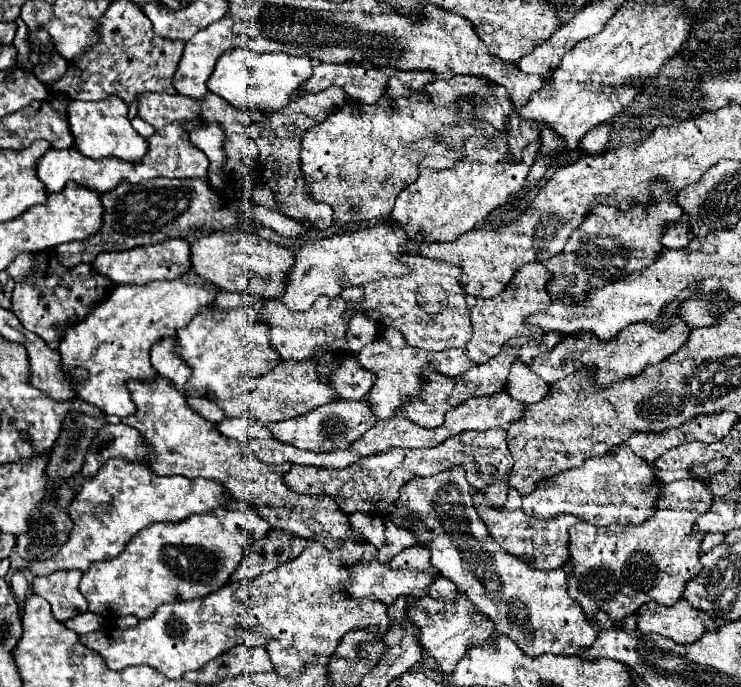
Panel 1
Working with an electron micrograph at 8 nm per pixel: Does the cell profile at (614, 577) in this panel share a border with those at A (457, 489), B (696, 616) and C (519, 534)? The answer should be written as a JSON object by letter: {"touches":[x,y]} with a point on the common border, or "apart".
{"A":{"touches":[576,601]},"B":{"touches":[659,603]},"C":{"touches":[568,539]}}

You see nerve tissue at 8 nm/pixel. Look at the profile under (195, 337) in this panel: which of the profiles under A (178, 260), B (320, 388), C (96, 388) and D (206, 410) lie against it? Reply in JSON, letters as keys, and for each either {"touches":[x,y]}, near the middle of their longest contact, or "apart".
{"A":"apart","B":{"touches":[232,397]},"C":{"touches":[189,322]},"D":{"touches":[202,396]}}

